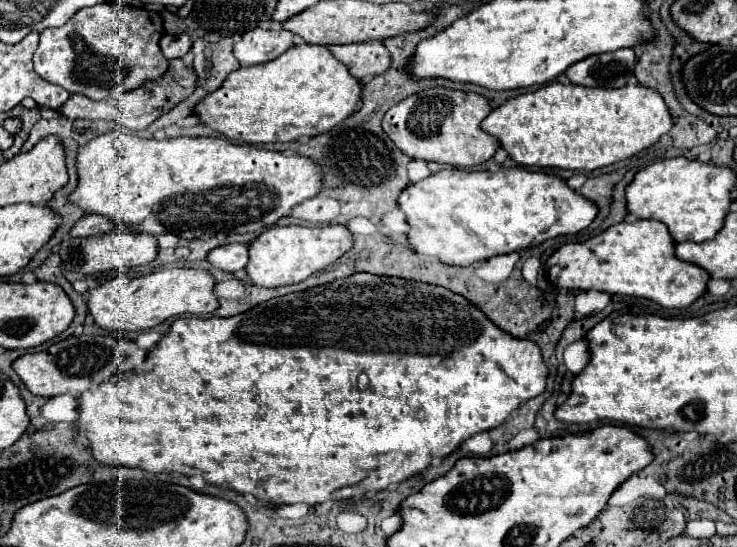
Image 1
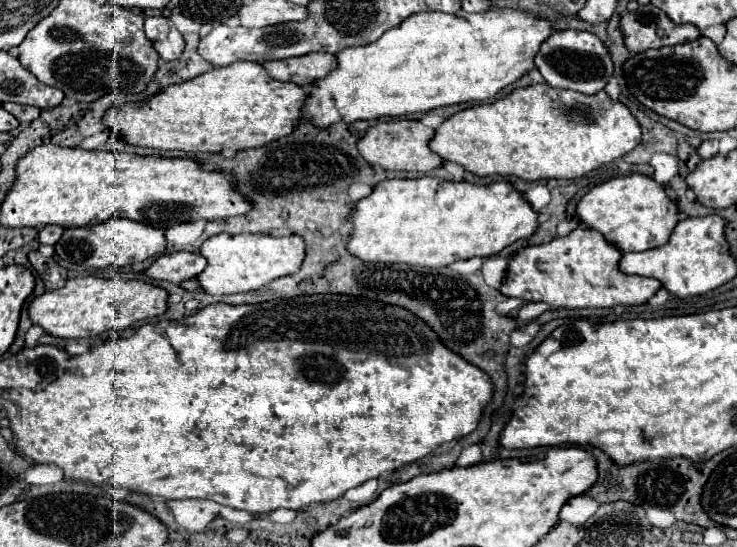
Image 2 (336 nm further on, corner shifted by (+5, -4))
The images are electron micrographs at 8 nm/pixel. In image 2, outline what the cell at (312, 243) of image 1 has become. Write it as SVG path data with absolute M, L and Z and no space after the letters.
M217 233L199 247L199 255L207 259L207 267L195 279L199 281L205 293L209 295L247 293L261 289L263 285L271 283L277 277L297 273L305 257L305 243L297 235L269 237L263 233L257 235Z

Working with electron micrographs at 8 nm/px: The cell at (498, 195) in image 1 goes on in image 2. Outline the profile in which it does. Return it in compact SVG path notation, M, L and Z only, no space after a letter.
M439 177L421 179L389 179L373 187L371 195L355 203L351 217L353 231L347 241L347 251L363 261L379 263L407 263L429 269L445 267L459 259L491 257L517 239L527 239L537 229L537 211L521 197L521 193L507 181L489 185L475 185L469 181L443 181Z

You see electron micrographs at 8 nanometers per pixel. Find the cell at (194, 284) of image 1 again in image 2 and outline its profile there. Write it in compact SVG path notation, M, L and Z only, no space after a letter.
M77 277L67 279L61 289L45 291L27 307L33 325L39 325L45 333L65 339L93 337L103 331L123 331L131 323L151 319L167 309L167 293L161 287L153 287L141 281L121 281L119 277Z

